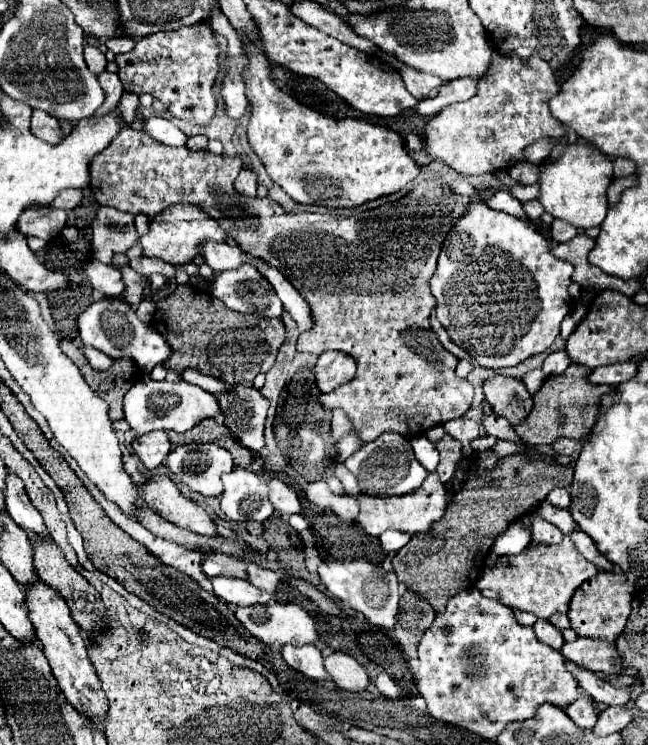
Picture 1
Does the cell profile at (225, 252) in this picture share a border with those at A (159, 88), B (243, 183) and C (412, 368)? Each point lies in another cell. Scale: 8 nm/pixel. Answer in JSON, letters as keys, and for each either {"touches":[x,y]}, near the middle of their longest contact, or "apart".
{"A":"apart","B":"apart","C":{"touches":[237,245]}}

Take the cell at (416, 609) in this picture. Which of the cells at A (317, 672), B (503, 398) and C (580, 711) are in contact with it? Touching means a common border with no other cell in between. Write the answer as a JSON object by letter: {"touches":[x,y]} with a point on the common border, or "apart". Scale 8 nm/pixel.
{"A":"apart","B":"apart","C":"apart"}

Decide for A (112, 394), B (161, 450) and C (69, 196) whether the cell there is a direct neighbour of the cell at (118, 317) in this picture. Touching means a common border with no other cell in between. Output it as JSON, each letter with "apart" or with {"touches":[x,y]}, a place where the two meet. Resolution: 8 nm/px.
{"A":{"touches":[133,361]},"B":"apart","C":"apart"}

